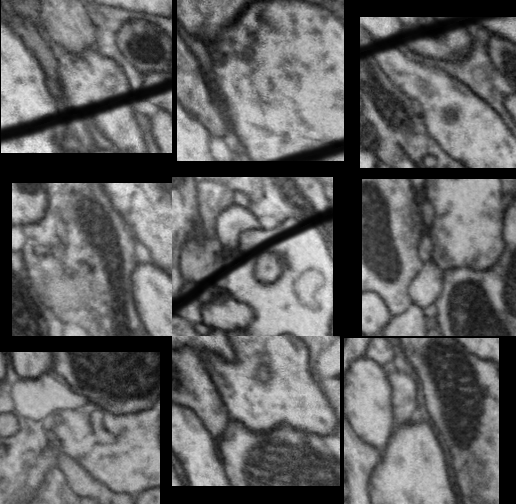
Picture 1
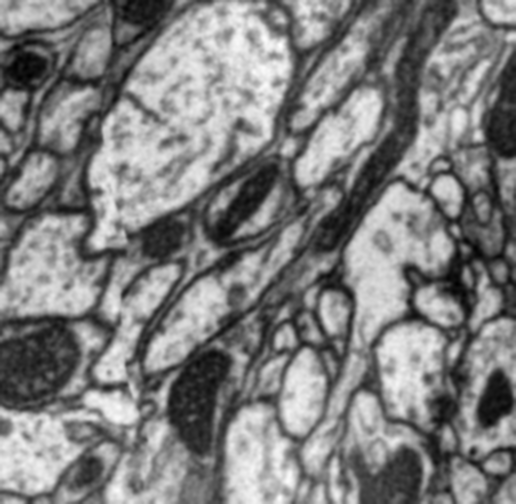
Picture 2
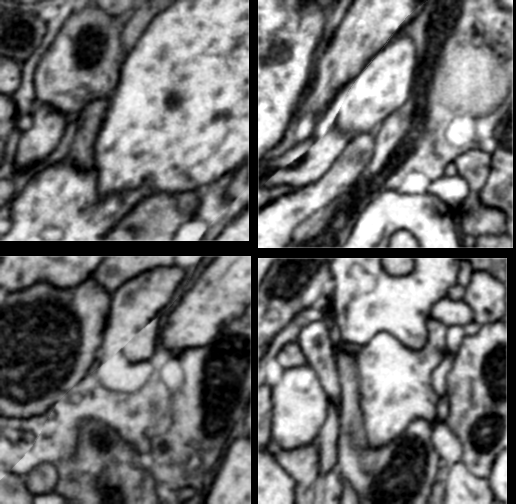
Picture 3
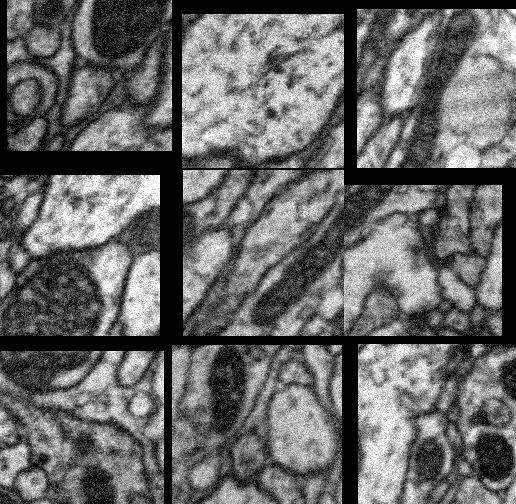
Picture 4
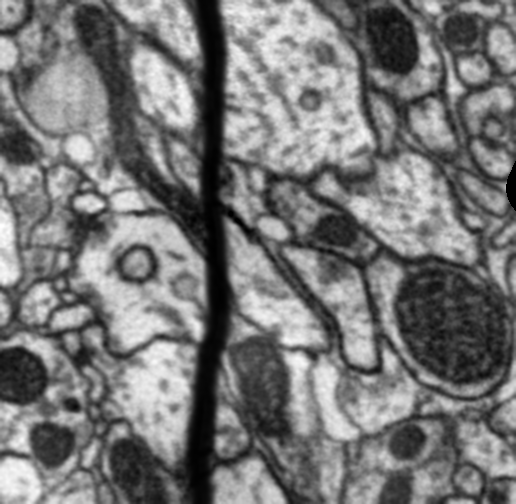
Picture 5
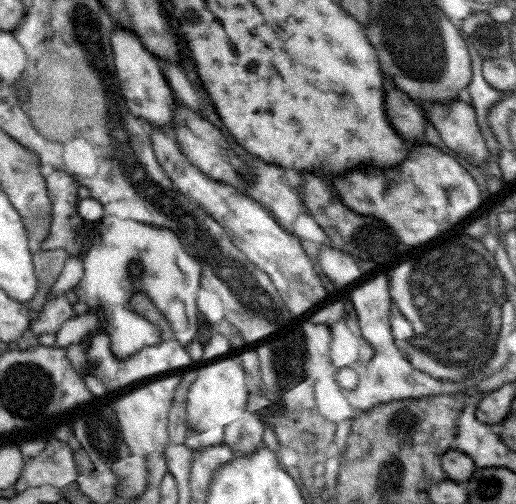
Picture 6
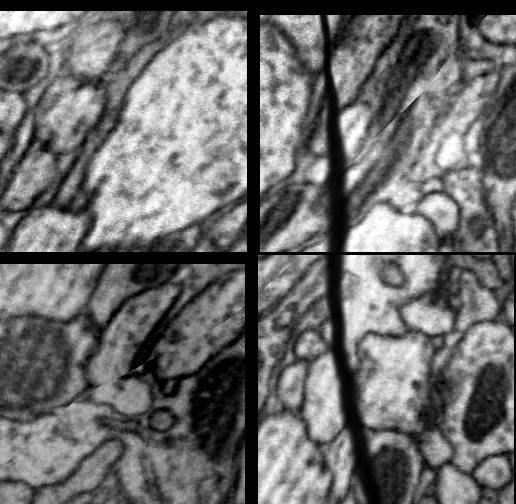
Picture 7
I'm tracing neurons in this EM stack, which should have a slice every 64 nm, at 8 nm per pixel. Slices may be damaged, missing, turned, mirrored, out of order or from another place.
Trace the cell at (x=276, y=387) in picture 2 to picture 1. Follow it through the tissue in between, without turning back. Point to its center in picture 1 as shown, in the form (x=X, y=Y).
(x=403, y=390)

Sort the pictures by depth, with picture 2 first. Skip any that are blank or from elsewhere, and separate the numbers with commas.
2, 7, 1, 3, 5, 6, 4

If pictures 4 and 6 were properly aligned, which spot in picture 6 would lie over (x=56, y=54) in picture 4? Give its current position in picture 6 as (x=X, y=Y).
(x=483, y=81)

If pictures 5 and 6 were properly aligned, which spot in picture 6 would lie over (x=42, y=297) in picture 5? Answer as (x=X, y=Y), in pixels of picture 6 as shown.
(x=53, y=308)

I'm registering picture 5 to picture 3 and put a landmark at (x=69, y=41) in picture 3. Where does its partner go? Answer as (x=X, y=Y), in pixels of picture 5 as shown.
(x=414, y=41)

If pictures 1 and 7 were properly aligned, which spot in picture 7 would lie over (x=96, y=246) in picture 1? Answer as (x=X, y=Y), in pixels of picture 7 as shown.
(x=413, y=79)

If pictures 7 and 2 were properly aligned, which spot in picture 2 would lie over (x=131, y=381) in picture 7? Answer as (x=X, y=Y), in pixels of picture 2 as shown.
(x=122, y=389)

